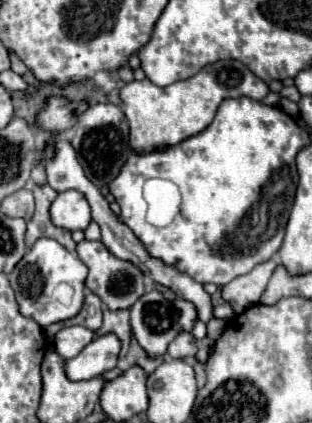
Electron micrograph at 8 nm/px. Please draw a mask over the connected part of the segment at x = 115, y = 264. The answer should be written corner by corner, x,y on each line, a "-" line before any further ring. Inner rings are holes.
81,241
77,245
77,255
79,259
89,267
89,275
87,275
87,289
91,289
111,311
117,309
129,309
143,293
145,293
145,285
143,285
143,273
141,269
137,269
133,263
129,261
121,261
117,257
113,257
105,245
101,241
-
119,281
127,281
125,289
117,289

